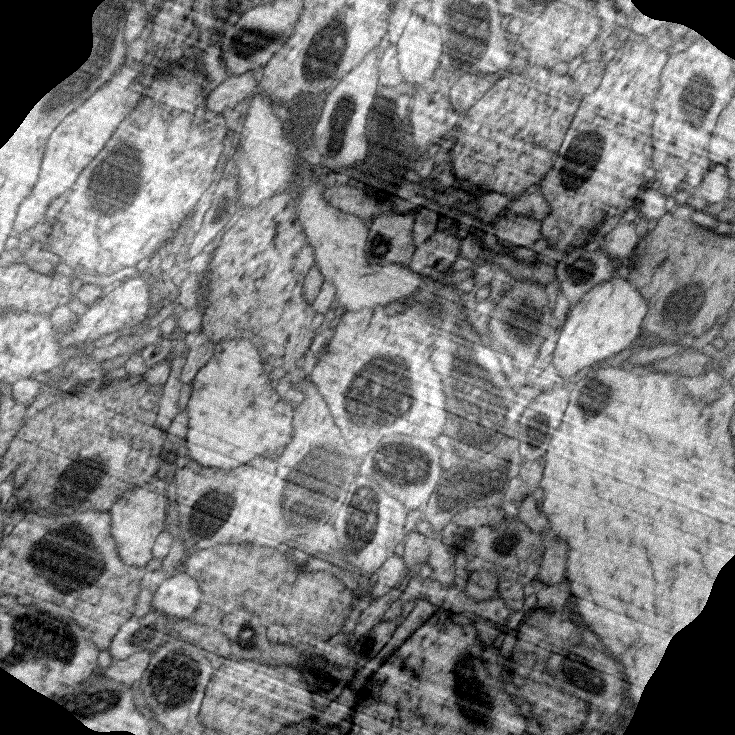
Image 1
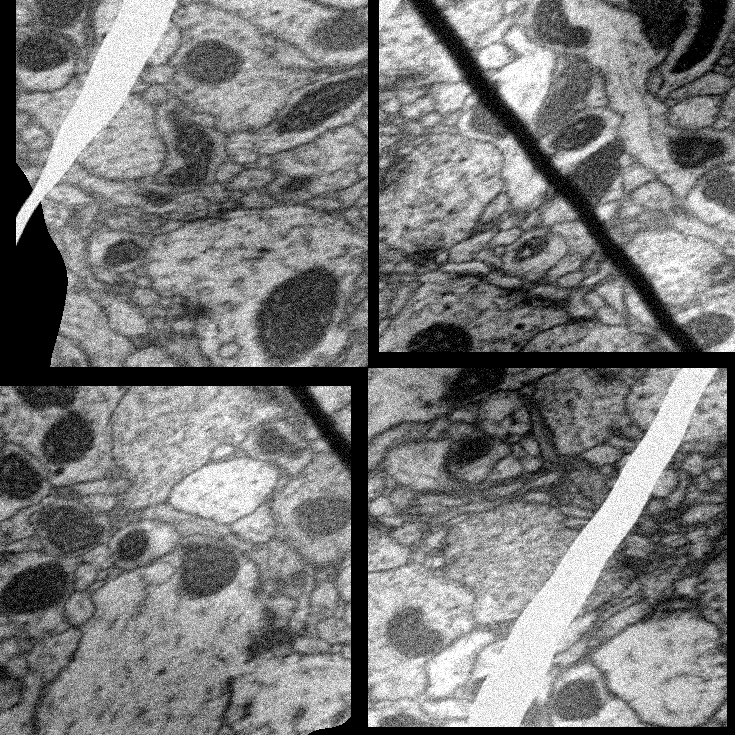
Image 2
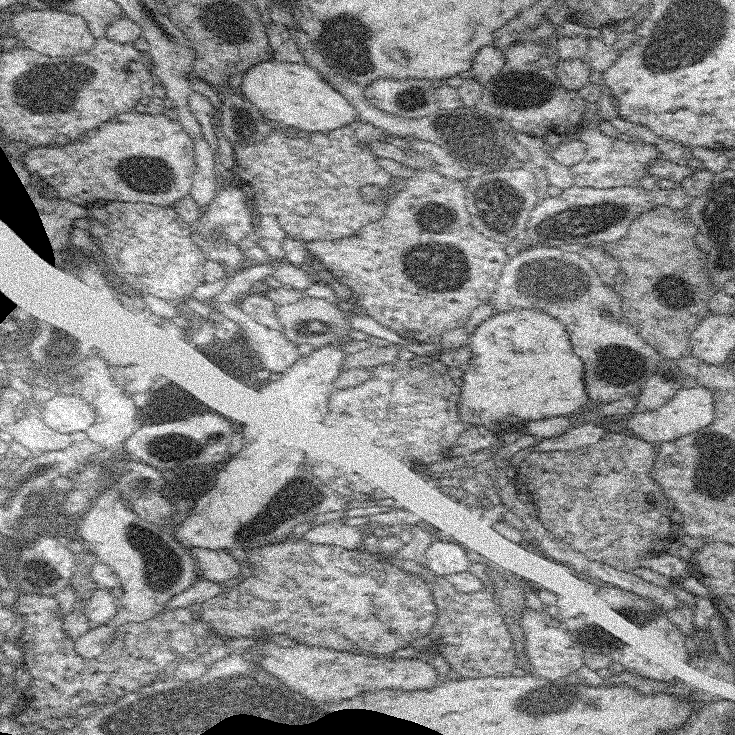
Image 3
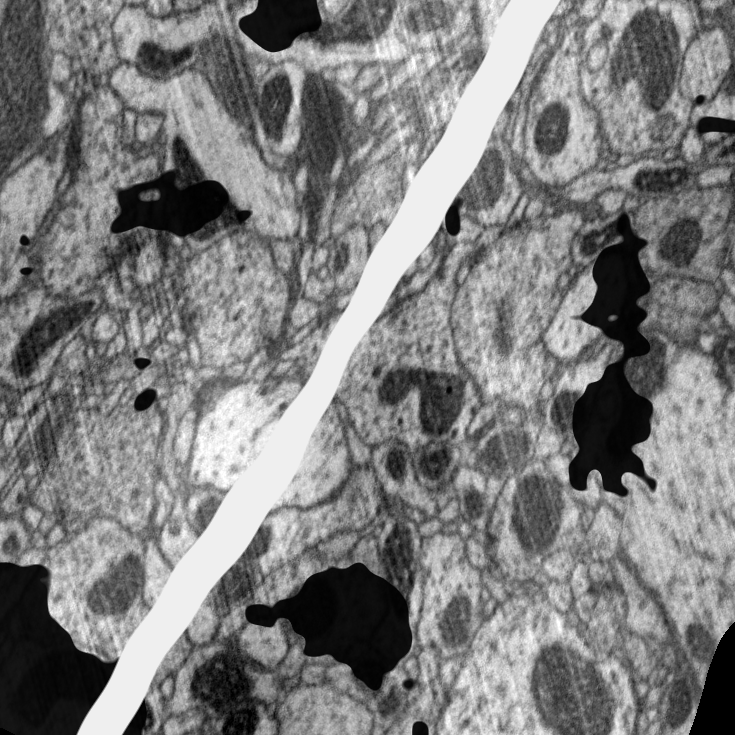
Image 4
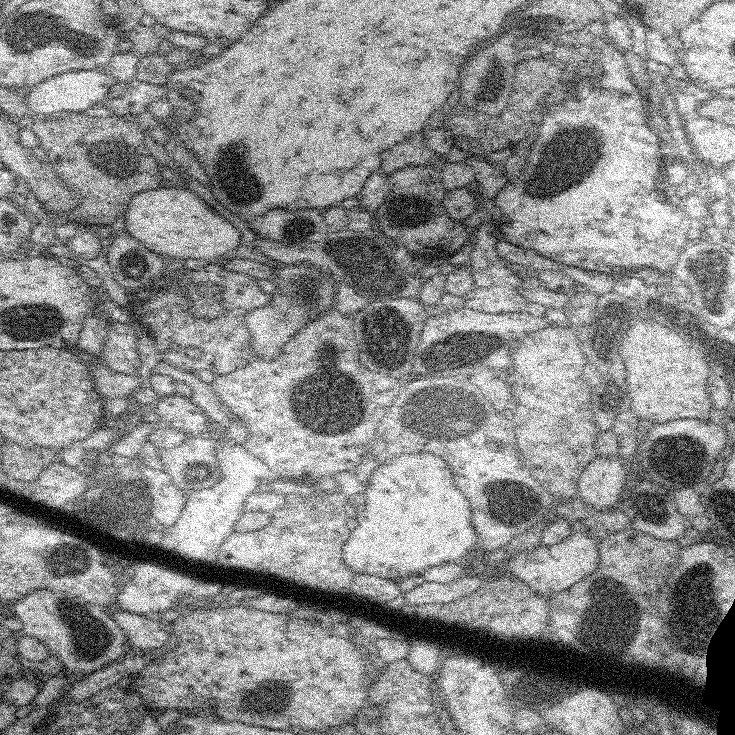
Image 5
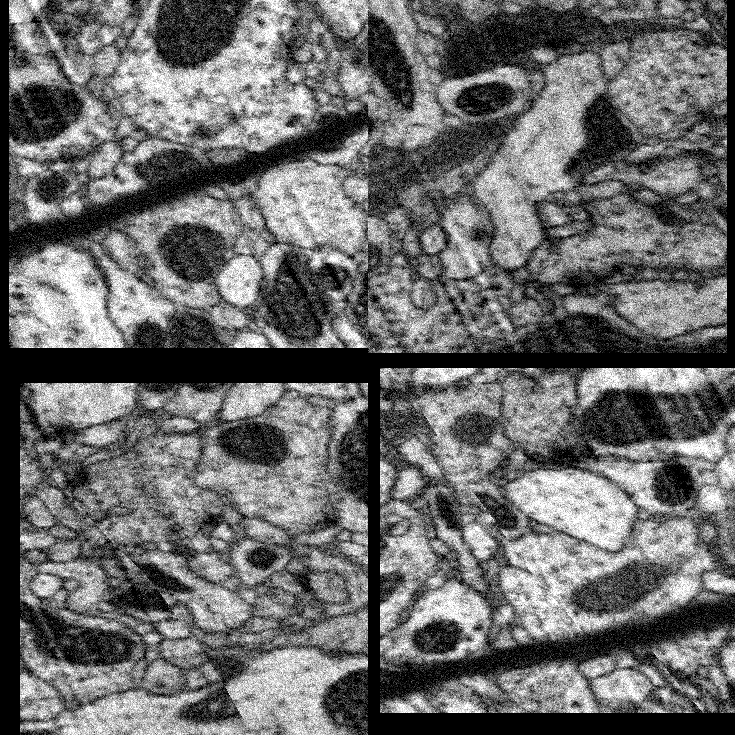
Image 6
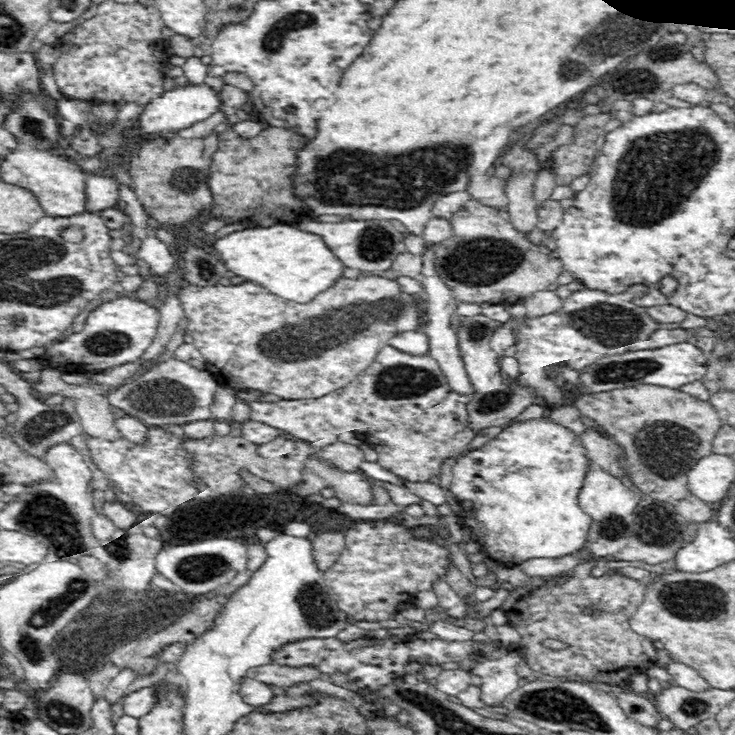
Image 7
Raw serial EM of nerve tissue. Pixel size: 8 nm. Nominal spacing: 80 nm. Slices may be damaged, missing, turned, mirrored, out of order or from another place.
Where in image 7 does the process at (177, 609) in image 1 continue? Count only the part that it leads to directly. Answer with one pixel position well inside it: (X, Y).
(710, 479)

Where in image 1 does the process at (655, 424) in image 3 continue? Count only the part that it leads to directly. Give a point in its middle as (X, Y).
(137, 516)

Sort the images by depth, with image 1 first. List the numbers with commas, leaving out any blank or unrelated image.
1, 5, 3, 2, 4, 6, 7

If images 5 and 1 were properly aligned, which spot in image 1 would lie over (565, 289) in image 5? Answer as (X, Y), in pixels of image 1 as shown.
(365, 645)

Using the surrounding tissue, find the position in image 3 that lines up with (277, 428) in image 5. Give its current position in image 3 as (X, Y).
(386, 287)

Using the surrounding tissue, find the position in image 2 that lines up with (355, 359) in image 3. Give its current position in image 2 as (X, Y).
(490, 234)

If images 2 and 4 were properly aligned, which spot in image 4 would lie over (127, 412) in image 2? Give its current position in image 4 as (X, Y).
(467, 342)

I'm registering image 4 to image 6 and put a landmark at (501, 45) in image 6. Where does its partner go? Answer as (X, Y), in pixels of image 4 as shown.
(319, 141)

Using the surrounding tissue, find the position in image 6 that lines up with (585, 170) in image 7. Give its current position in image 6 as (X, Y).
(131, 8)

